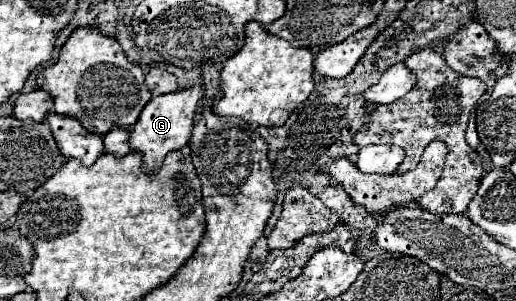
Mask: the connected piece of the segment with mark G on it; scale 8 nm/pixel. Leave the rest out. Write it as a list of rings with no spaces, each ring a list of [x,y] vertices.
[[[195,85],[191,89],[153,97],[143,107],[137,123],[129,131],[129,145],[133,151],[143,153],[143,171],[145,173],[155,173],[161,167],[161,163],[169,151],[175,151],[175,149],[181,149],[183,145],[187,145],[187,141],[191,137],[191,129],[193,129],[193,115],[197,111],[197,101],[203,95],[205,95],[203,87]]]

